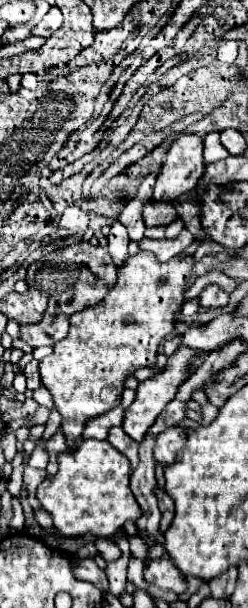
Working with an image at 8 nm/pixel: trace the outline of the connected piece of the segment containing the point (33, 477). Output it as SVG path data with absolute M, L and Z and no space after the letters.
M25 471L25 477L23 477L23 487L27 491L27 500L33 510L38 510L41 508L41 504L36 498L37 485L45 479L47 473L43 471Z

